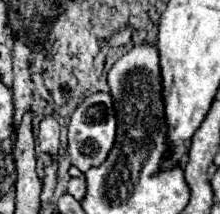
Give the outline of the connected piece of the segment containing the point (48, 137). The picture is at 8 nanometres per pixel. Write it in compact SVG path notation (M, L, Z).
M47 114L39 124L39 148L55 156L59 150L59 134L61 134L61 126L57 122L57 116Z

